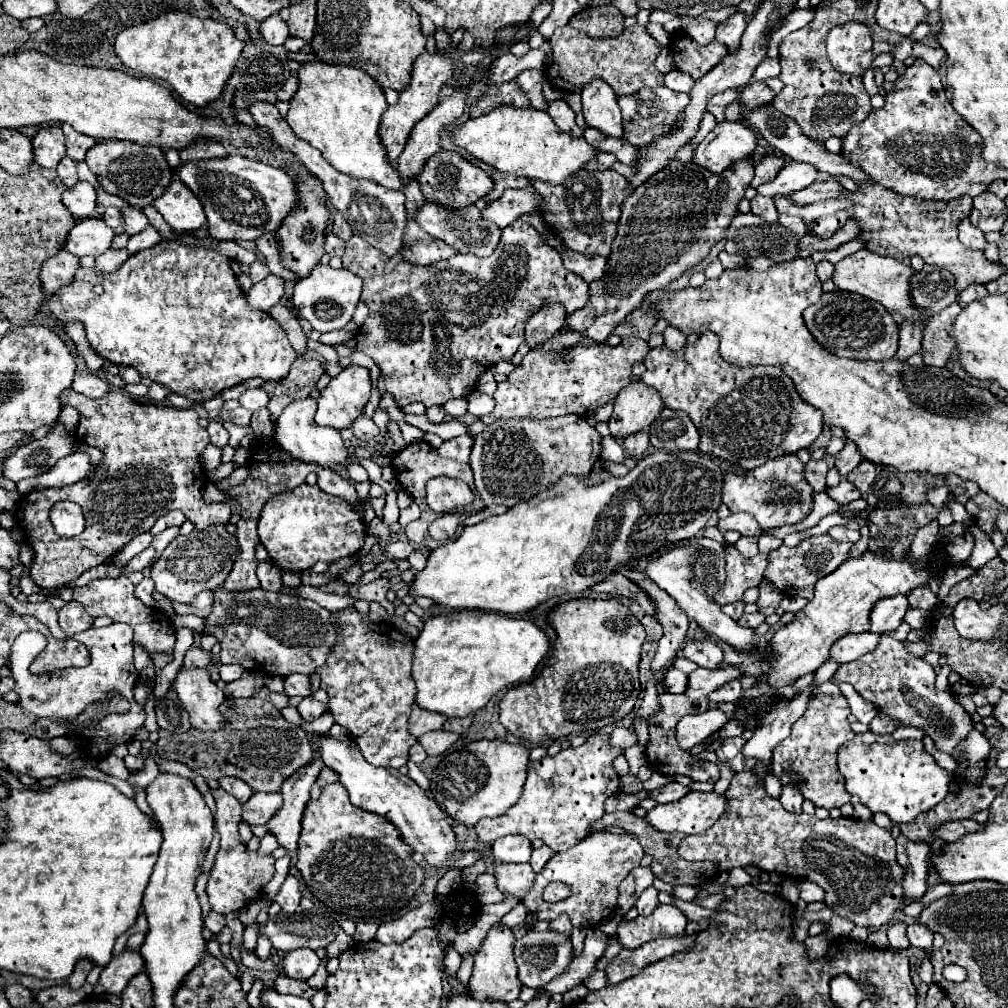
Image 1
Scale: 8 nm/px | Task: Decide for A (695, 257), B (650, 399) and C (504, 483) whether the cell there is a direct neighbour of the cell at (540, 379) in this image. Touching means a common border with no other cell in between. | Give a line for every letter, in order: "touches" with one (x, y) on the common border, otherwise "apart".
A: touches (585, 333)
B: touches (620, 389)
C: touches (538, 419)

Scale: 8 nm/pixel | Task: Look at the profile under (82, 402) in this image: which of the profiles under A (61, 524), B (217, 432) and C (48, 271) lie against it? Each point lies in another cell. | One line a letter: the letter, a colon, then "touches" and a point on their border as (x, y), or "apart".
A: touches (50, 509)
B: touches (208, 435)
C: apart

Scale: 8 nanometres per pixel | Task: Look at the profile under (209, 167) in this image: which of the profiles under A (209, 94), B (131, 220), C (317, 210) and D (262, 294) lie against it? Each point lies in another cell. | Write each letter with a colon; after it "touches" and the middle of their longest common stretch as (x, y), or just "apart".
A: apart
B: apart
C: touches (294, 185)
D: apart

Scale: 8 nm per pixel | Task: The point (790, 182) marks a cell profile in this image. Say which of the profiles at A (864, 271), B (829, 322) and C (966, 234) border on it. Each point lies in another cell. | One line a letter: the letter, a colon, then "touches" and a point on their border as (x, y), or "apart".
A: apart
B: apart
C: apart

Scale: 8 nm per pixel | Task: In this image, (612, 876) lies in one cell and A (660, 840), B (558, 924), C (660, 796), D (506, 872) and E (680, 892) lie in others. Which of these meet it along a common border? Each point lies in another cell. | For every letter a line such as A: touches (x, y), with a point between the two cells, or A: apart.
A: touches (637, 837)
B: touches (563, 913)
C: apart
D: touches (530, 887)
E: apart

